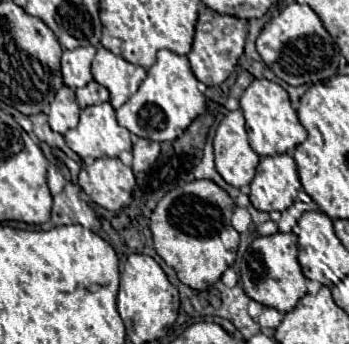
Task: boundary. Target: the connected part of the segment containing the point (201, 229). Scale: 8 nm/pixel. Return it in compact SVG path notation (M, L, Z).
M211 180L187 182L183 186L177 186L175 190L167 192L161 198L161 202L157 204L157 208L153 210L153 214L149 218L153 246L155 246L155 252L177 272L177 276L183 284L187 284L195 290L207 290L235 262L237 246L239 246L239 232L231 226L233 210L235 210L235 202L231 200L231 196Z

